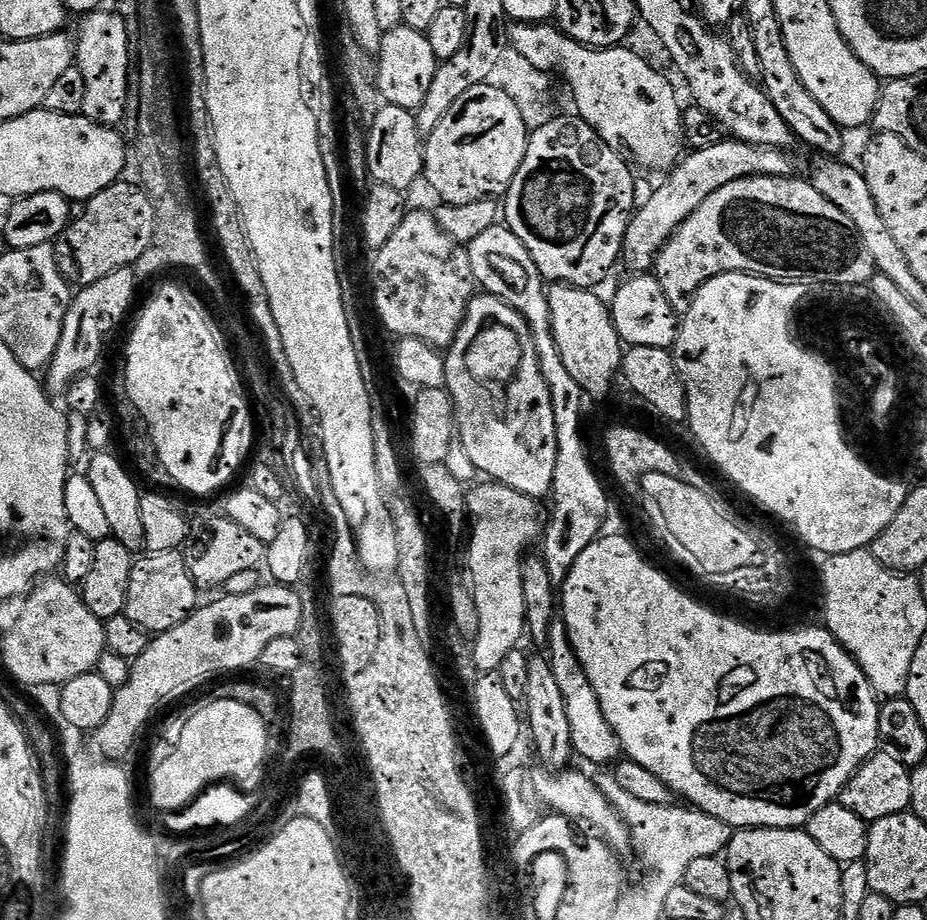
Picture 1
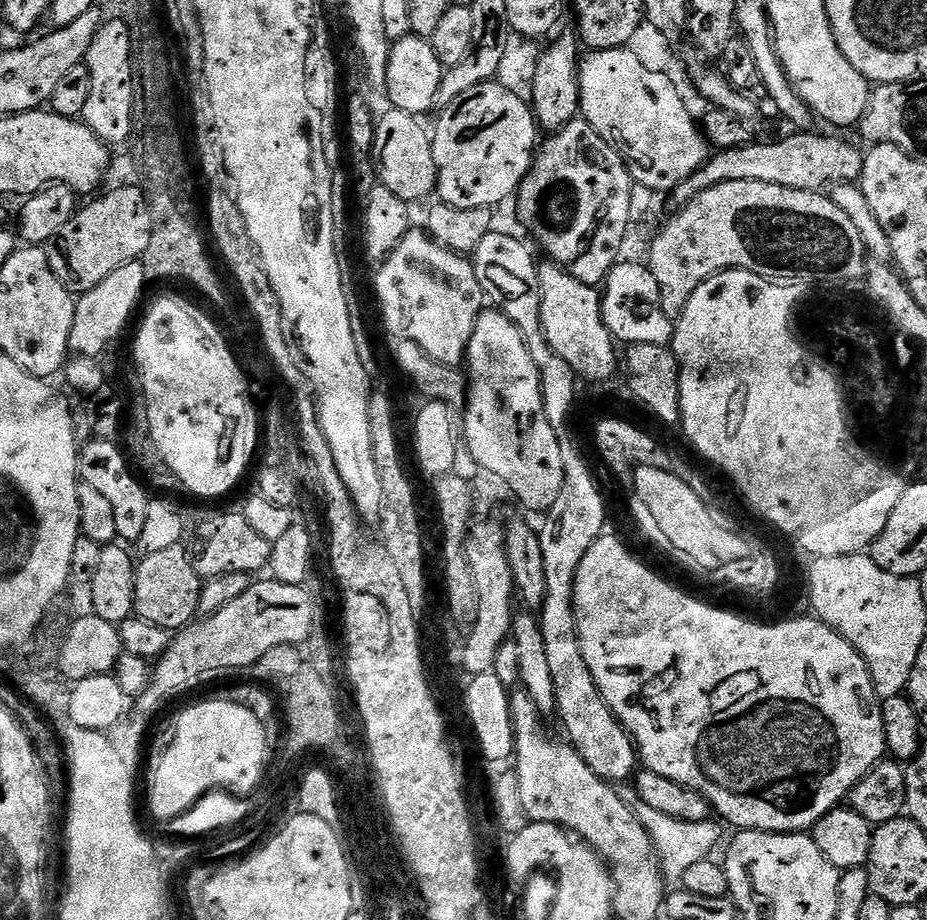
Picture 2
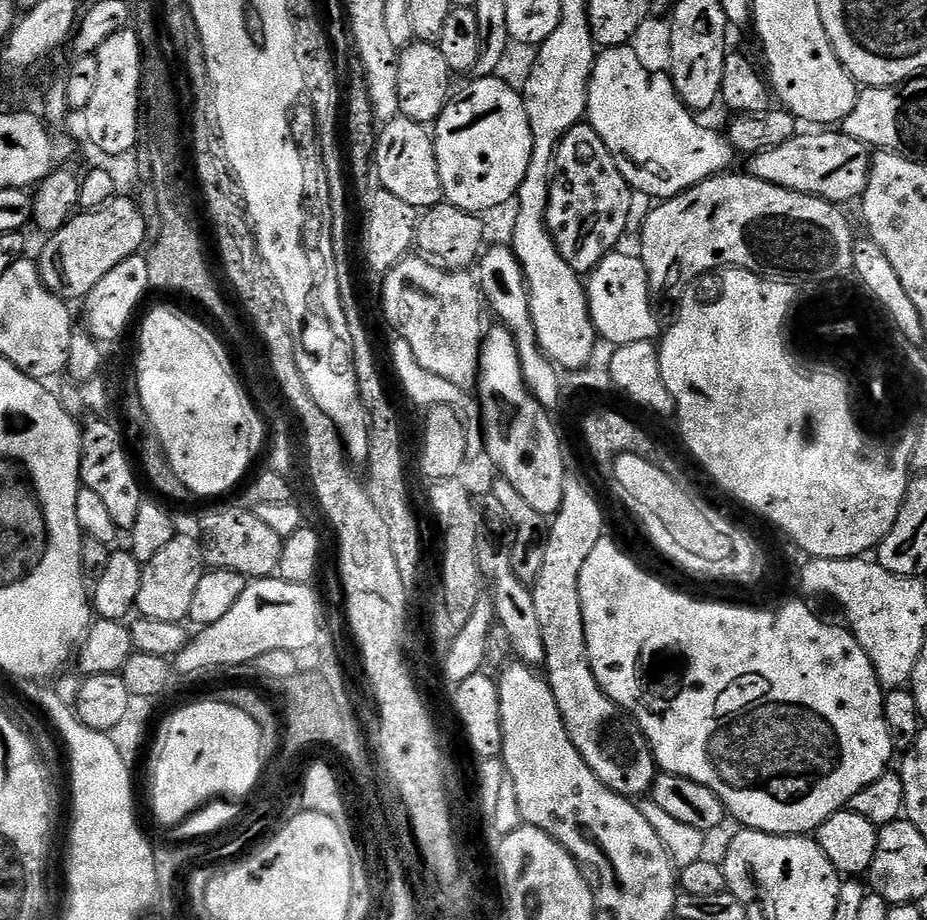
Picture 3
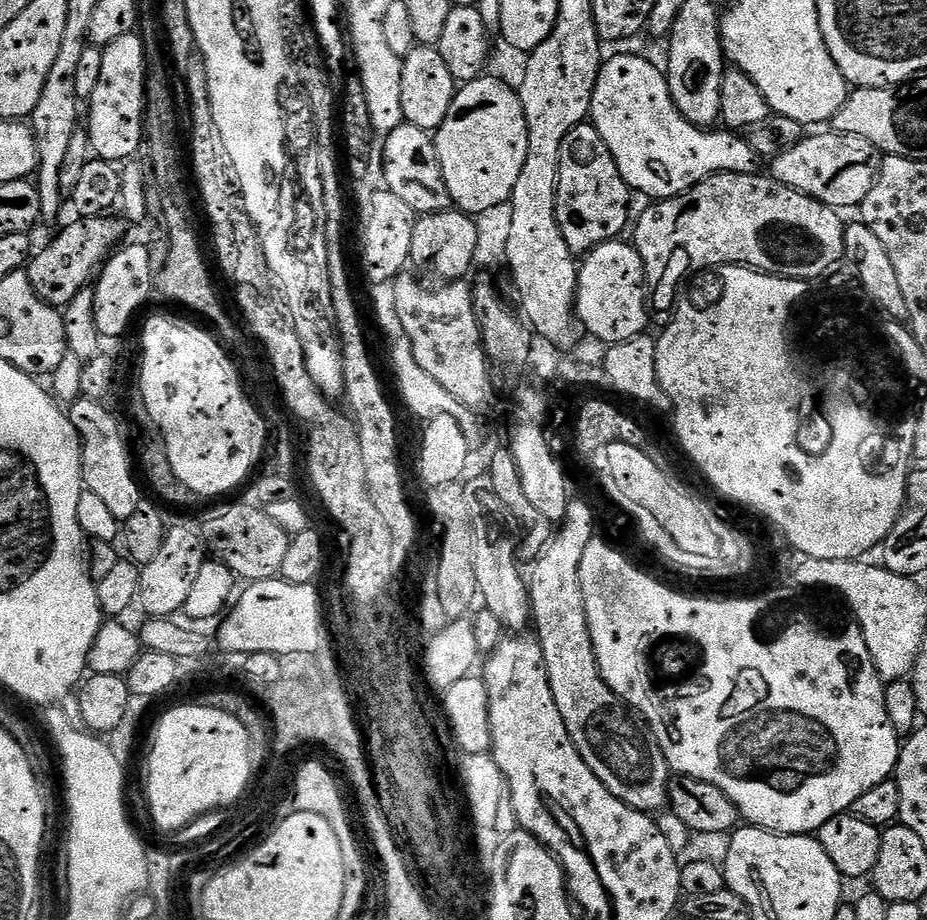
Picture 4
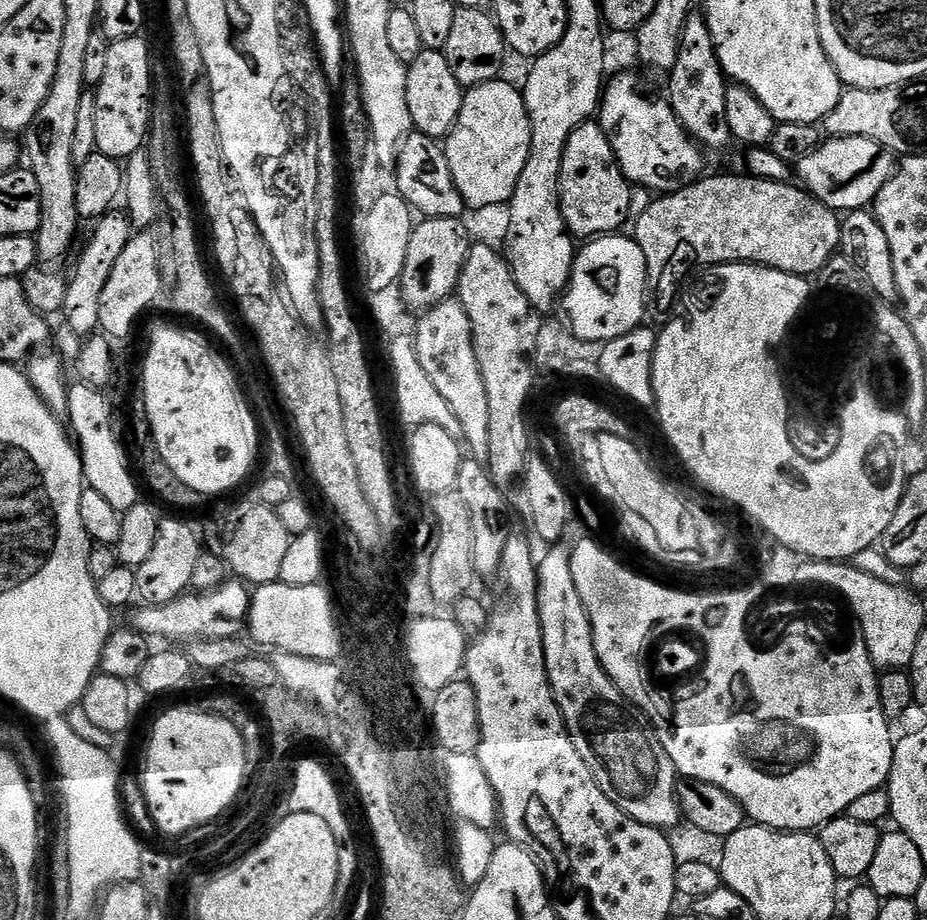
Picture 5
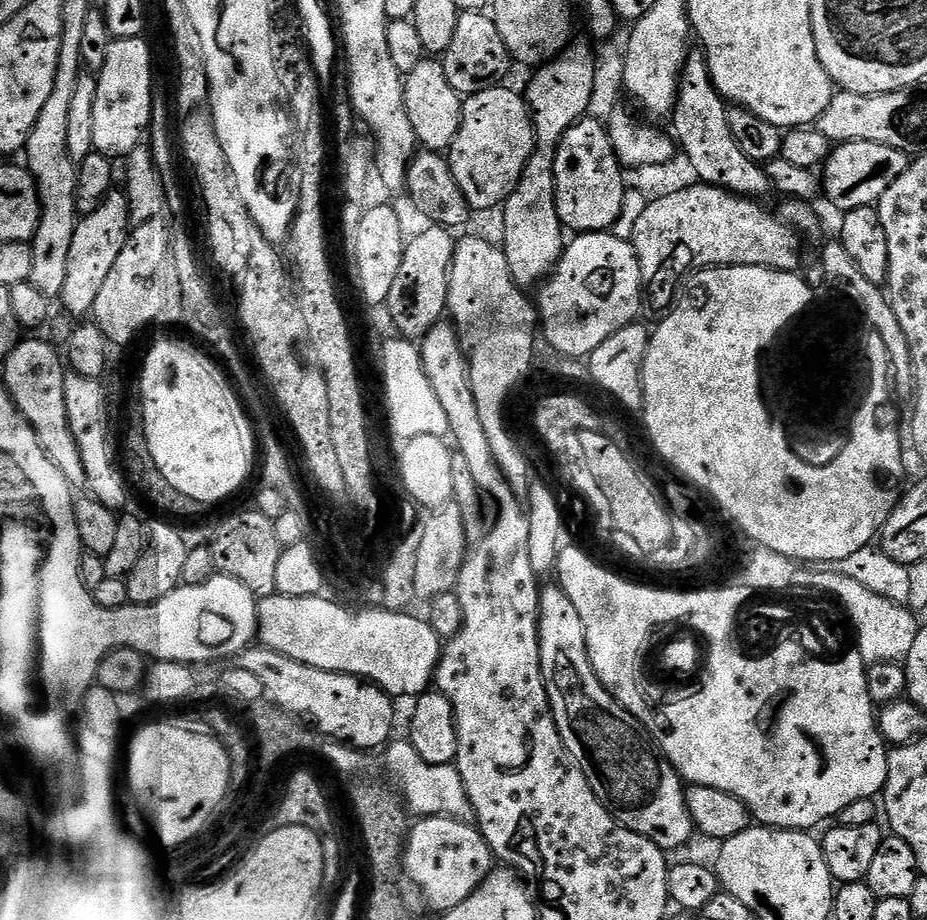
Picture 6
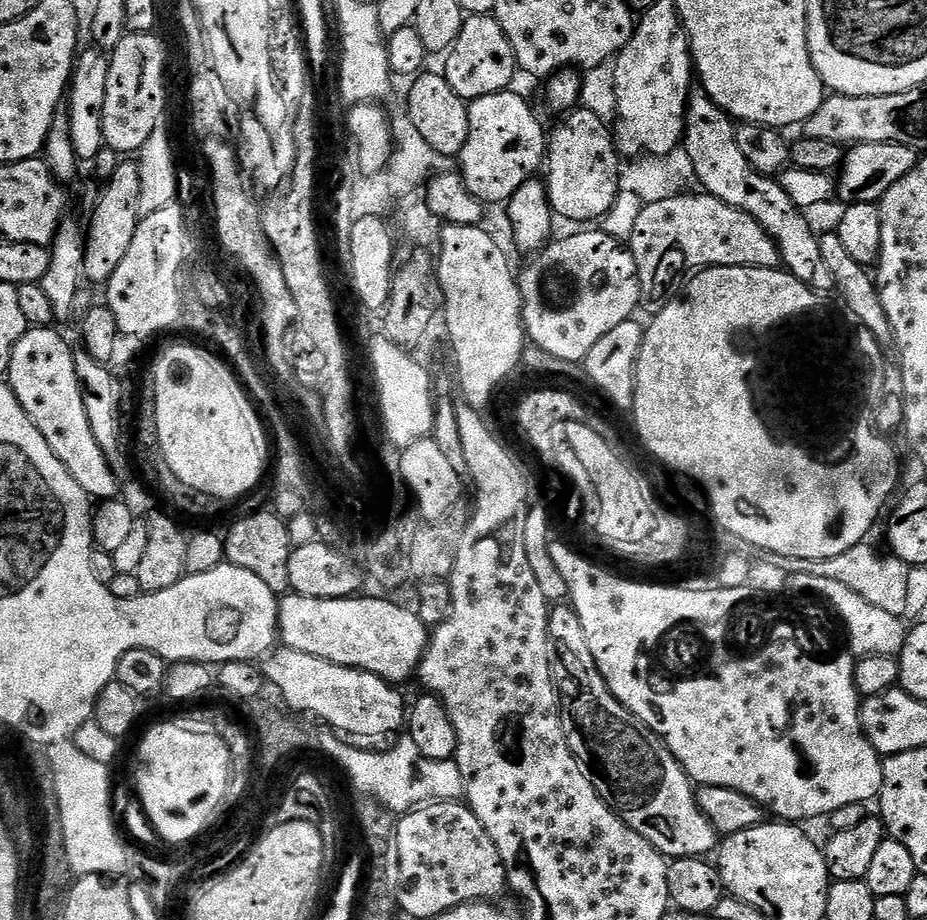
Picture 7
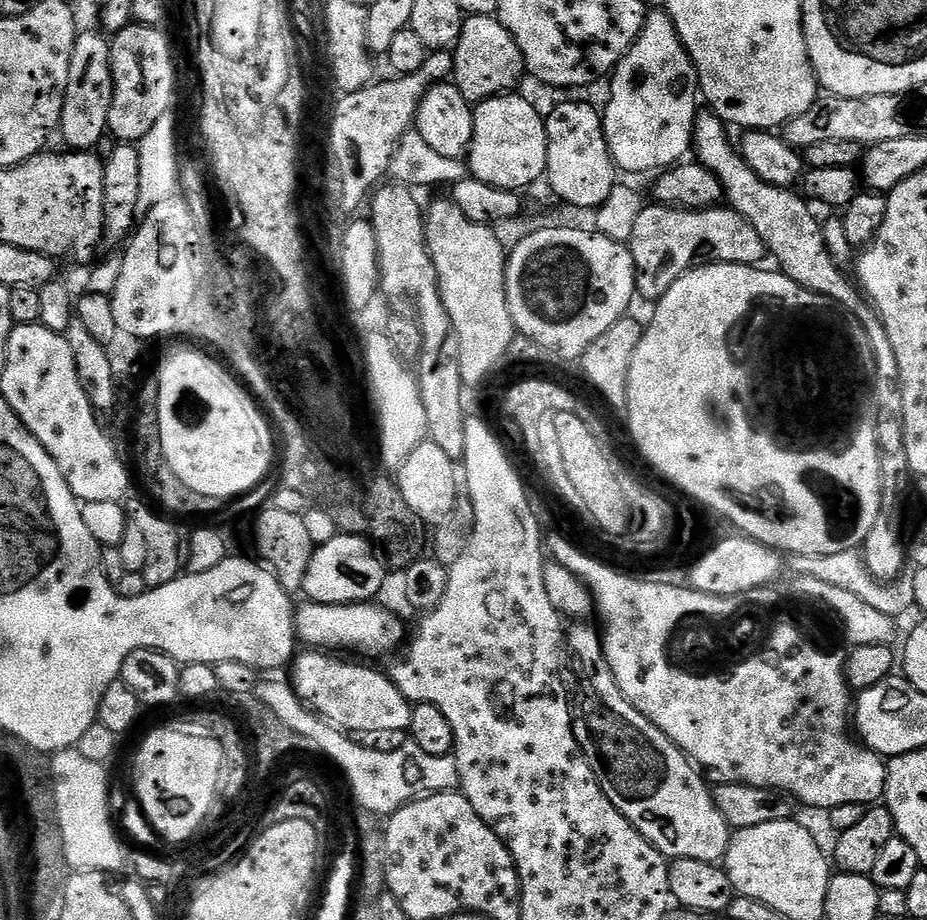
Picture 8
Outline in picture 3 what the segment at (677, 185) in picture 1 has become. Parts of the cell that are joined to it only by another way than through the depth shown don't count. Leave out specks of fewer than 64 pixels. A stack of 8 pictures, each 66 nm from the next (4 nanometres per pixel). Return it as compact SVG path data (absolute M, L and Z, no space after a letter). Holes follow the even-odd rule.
M808 130L805 136L804 133L797 134L775 150L751 157L747 161L747 171L774 186L844 206L847 200L859 201L863 197L870 178L872 157L867 144L850 138L842 130Z

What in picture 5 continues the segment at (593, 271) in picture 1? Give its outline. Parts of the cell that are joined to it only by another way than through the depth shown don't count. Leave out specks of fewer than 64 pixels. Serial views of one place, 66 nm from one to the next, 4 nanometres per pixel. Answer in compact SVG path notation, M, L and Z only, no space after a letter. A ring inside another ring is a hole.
M589 122L579 124L570 134L570 142L566 142L566 150L562 154L562 170L560 171L560 209L564 225L568 227L573 237L595 238L607 236L621 231L623 224L629 223L628 211L633 185L624 177L620 163L616 161L616 152L610 146L606 134L601 130L599 123Z

